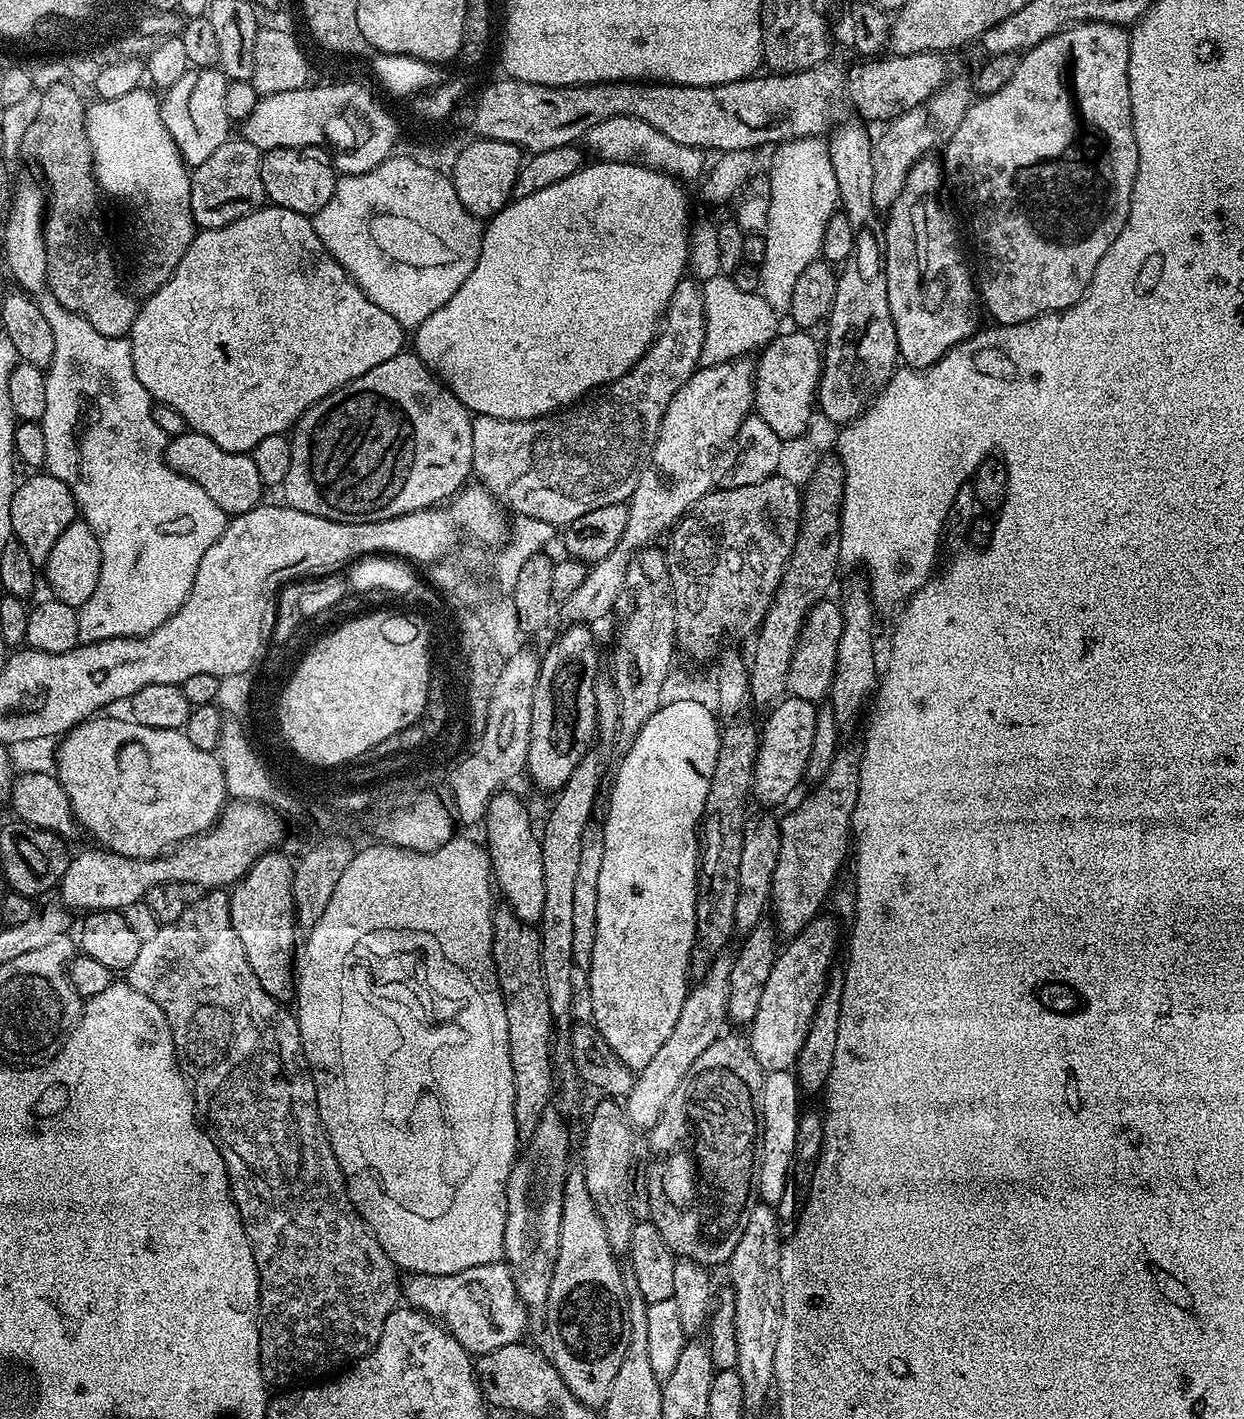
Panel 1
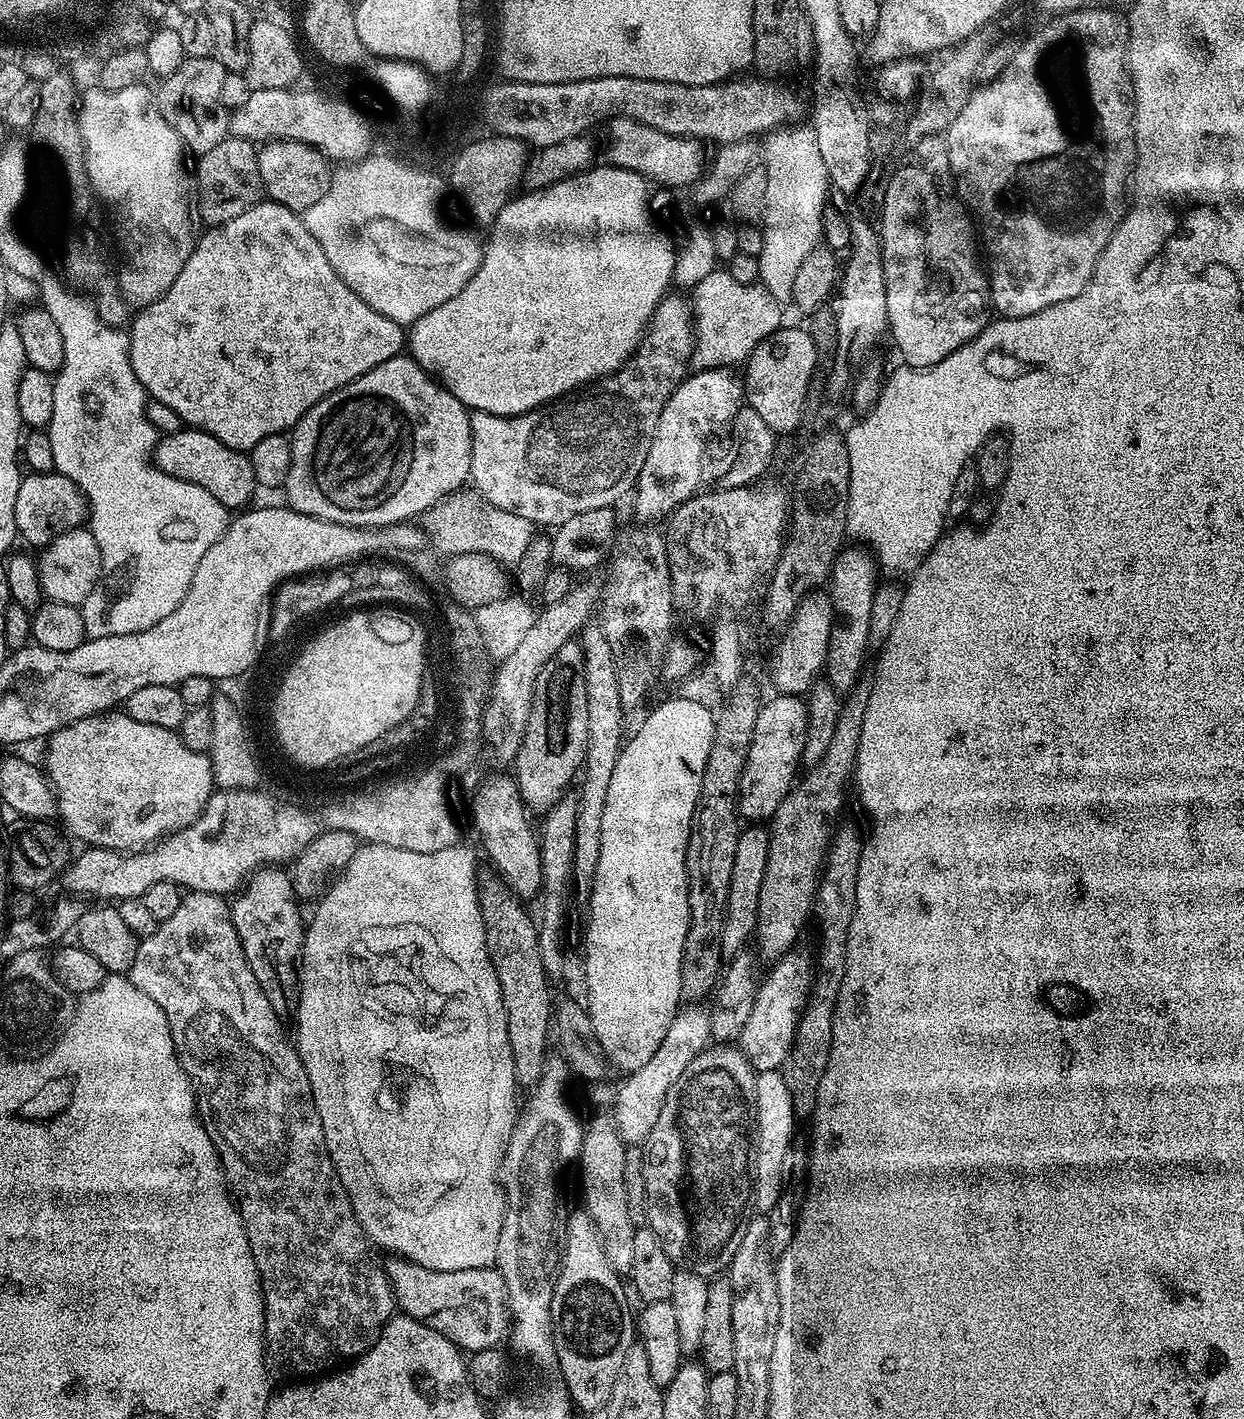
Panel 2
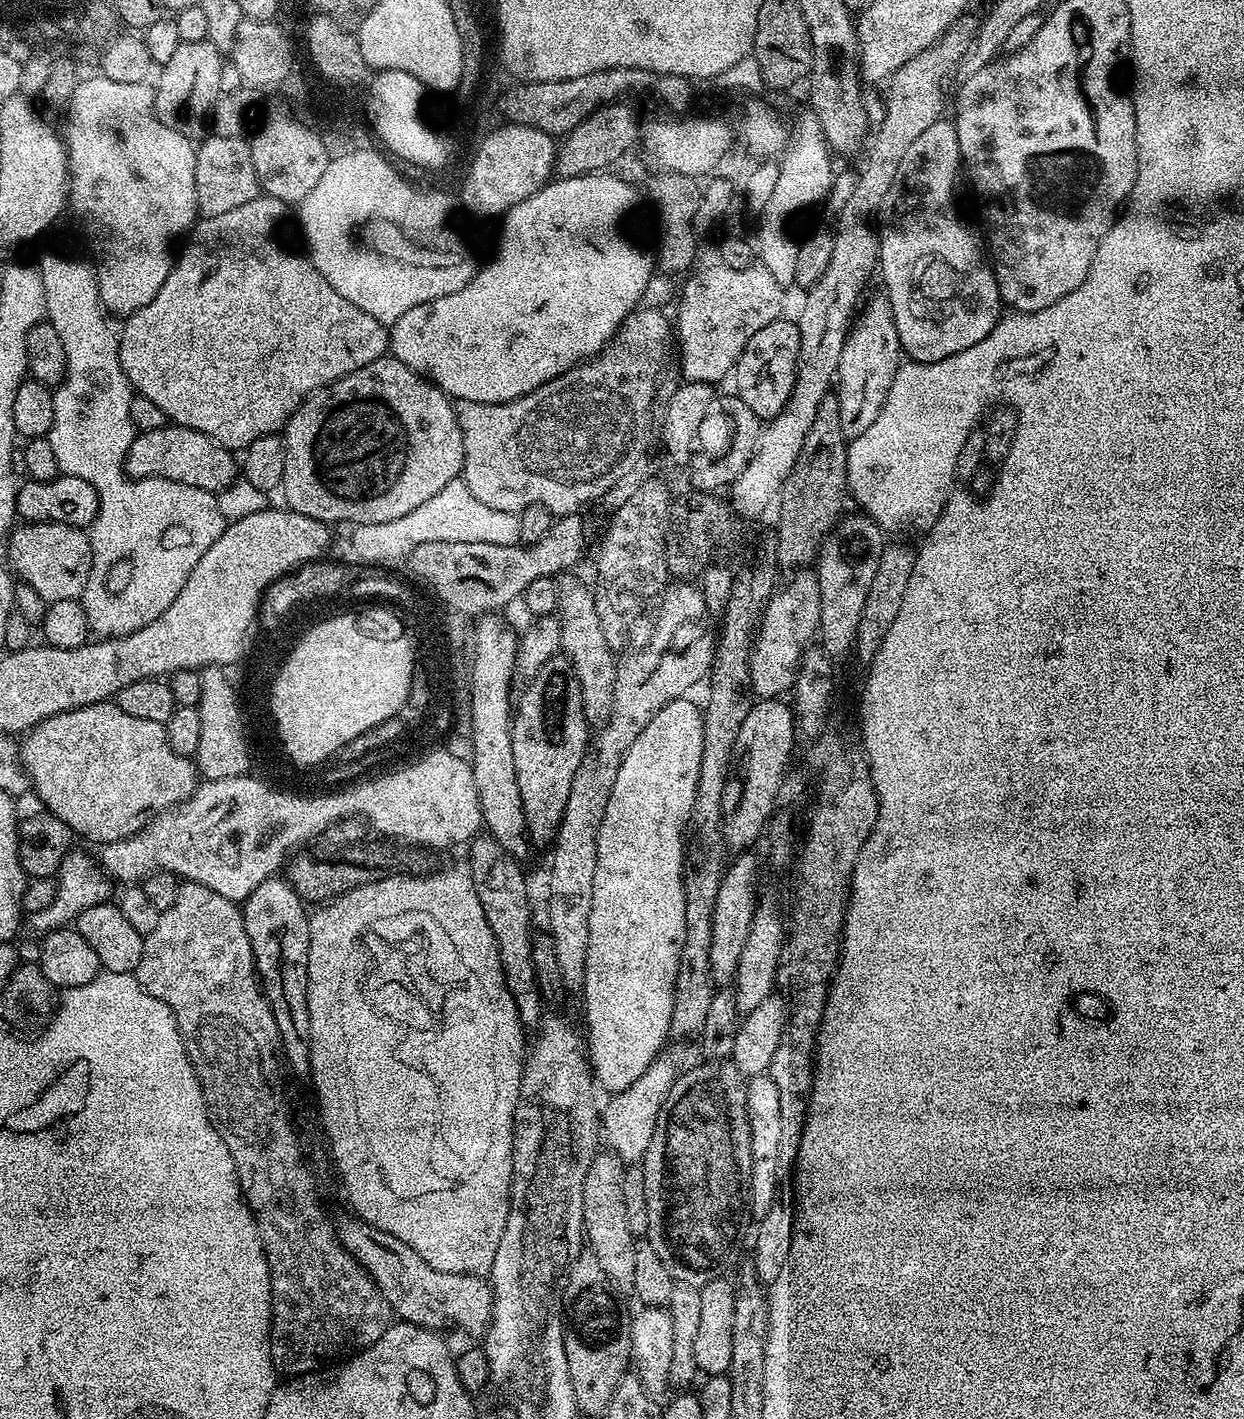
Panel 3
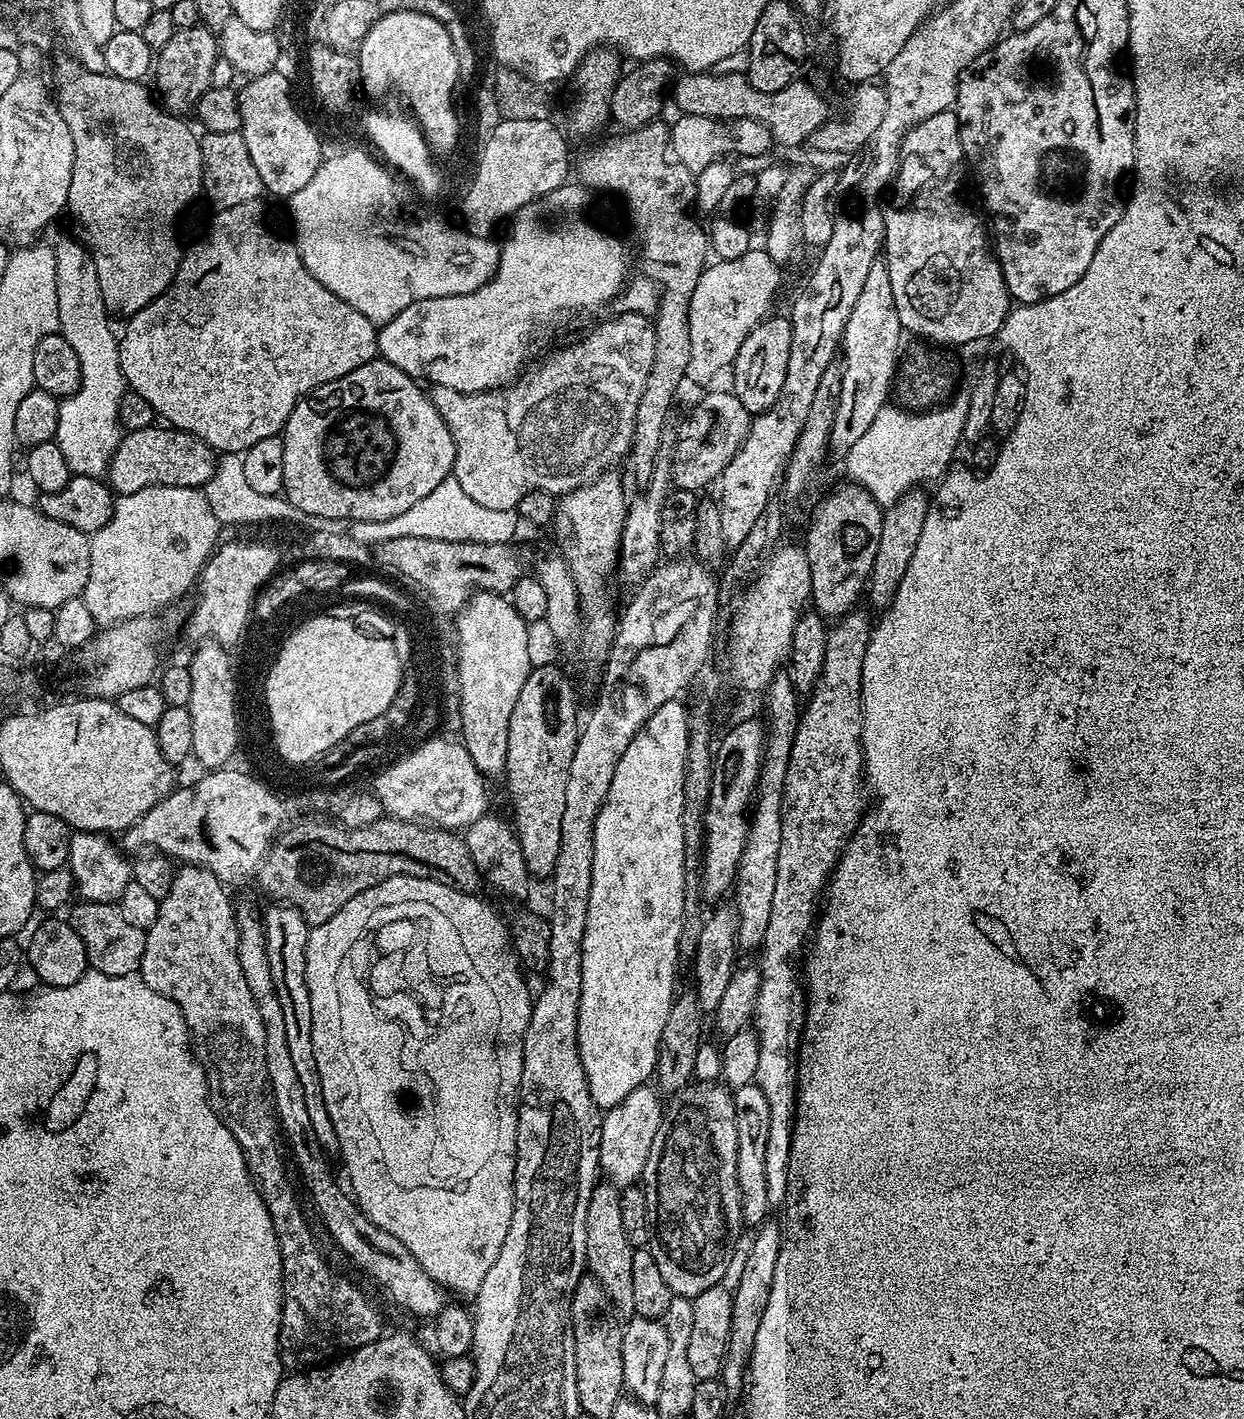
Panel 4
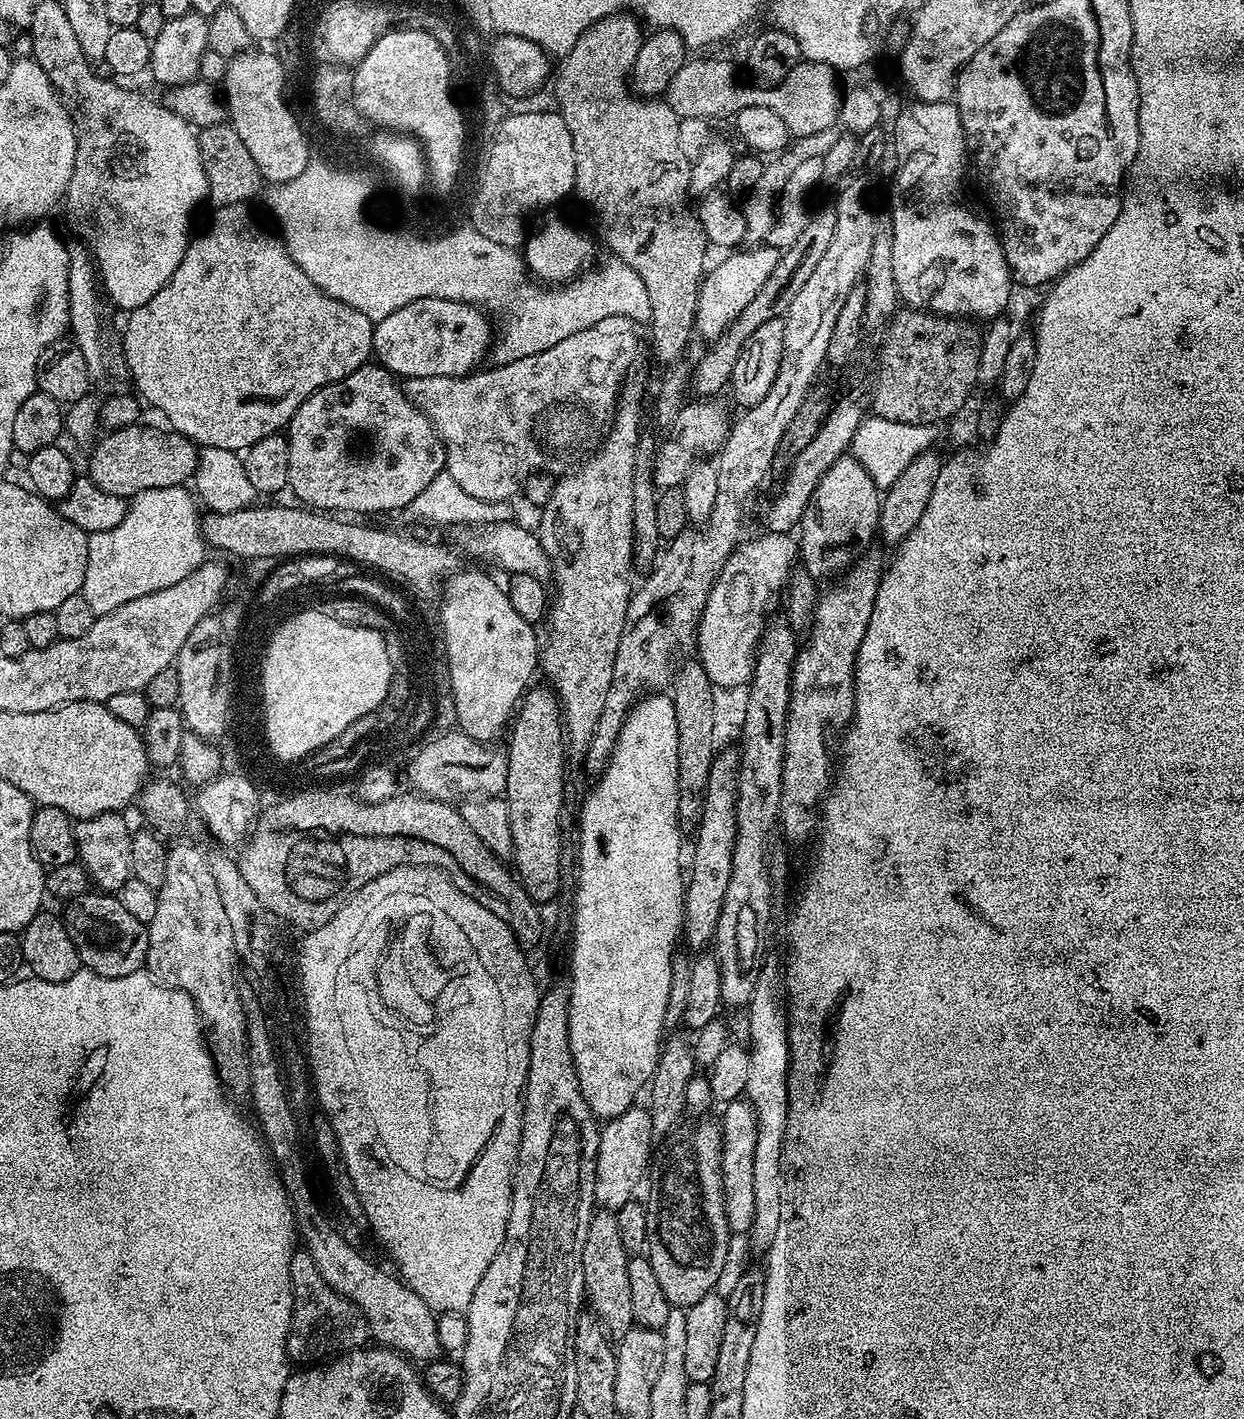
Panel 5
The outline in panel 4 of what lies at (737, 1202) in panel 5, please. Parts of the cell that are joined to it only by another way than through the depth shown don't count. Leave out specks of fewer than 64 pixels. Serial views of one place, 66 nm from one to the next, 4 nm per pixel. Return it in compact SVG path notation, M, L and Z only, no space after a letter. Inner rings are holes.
M754 1082L735 1089L732 1101L736 1104L738 1126L738 1190L742 1194L744 1224L759 1226L769 1219L770 1205L766 1194L766 1138L770 1130L770 1106L766 1094Z

